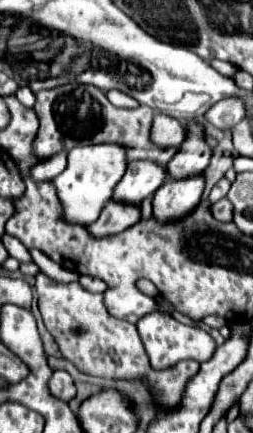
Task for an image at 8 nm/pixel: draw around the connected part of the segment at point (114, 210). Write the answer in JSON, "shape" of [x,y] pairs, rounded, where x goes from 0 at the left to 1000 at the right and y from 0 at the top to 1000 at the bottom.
{"shape":[[[423,464],[423,473],[407,478],[407,492],[391,497],[391,506],[375,515],[352,520],[360,538],[375,538],[383,547],[407,543],[455,543],[478,538],[494,529],[510,529],[518,520],[534,520],[557,506],[557,483],[549,473],[526,469],[486,469],[486,464]]]}

